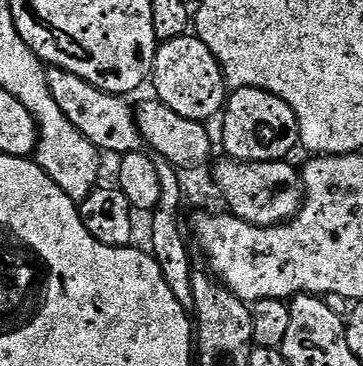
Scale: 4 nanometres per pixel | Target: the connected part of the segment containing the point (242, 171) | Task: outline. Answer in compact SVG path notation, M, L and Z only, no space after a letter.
M228 157L222 160L218 167L212 168L212 176L232 214L257 227L275 227L300 211L305 201L305 185L301 181L301 171L293 168L292 162L243 163Z

